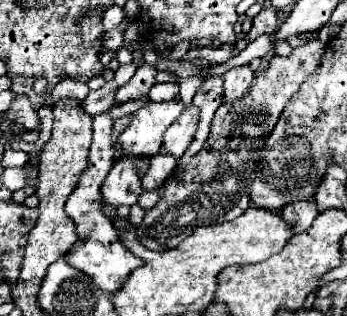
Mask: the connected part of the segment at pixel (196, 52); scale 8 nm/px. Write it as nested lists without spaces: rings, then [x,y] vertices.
[[[220,45],[216,49],[214,47],[202,47],[202,49],[192,47],[181,60],[191,61],[196,59],[196,57],[204,57],[210,63],[224,63],[224,61],[228,61],[234,55],[234,51],[236,51],[236,45]]]

